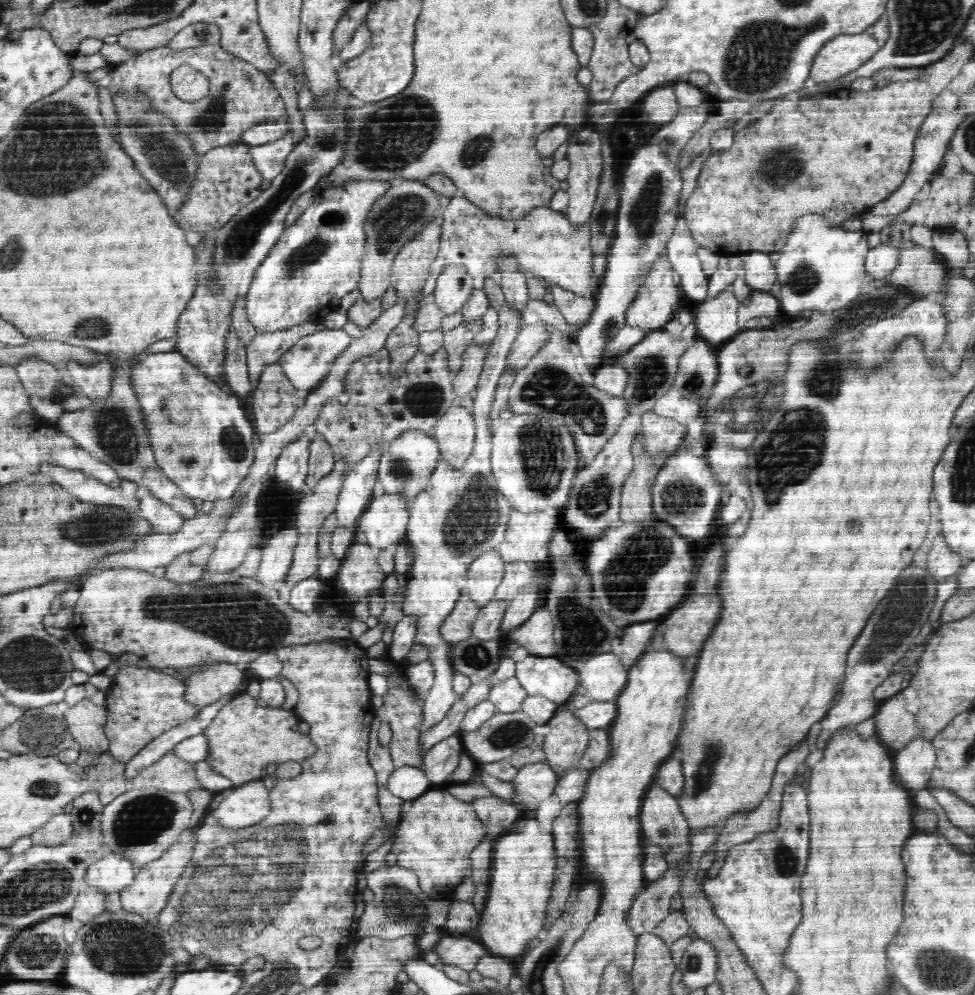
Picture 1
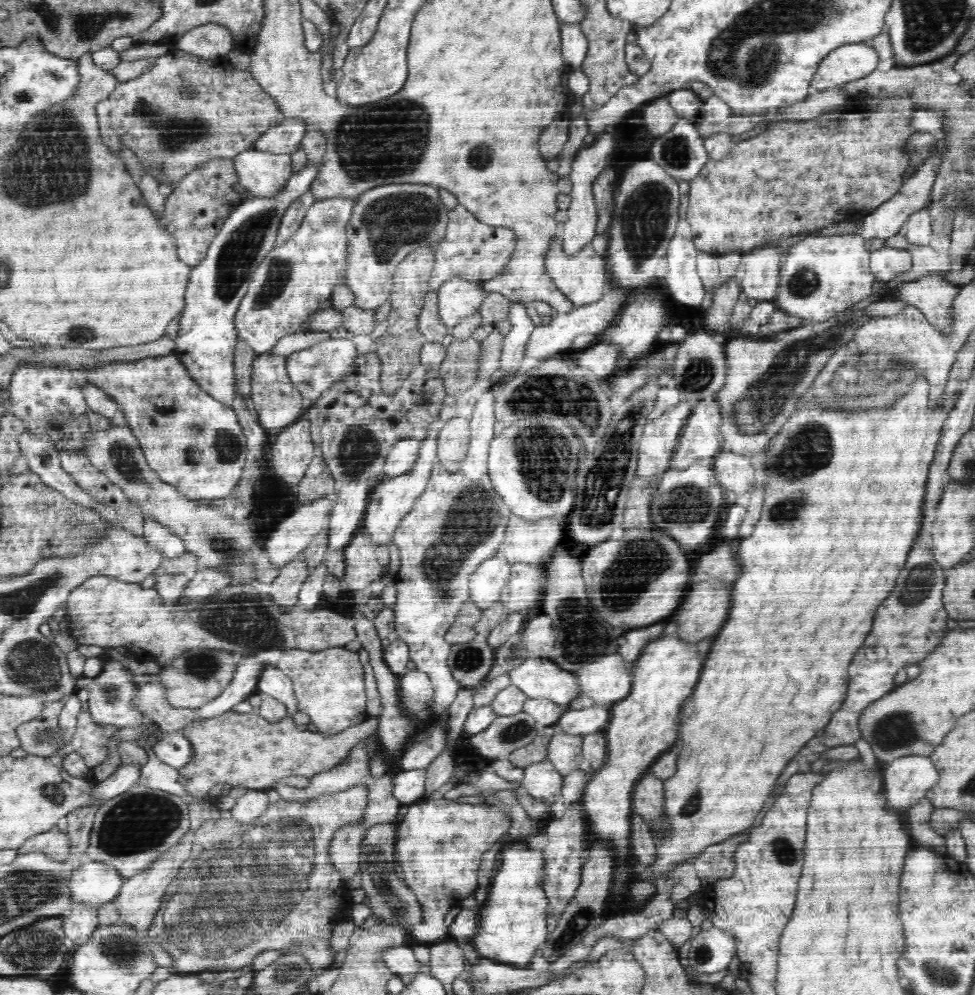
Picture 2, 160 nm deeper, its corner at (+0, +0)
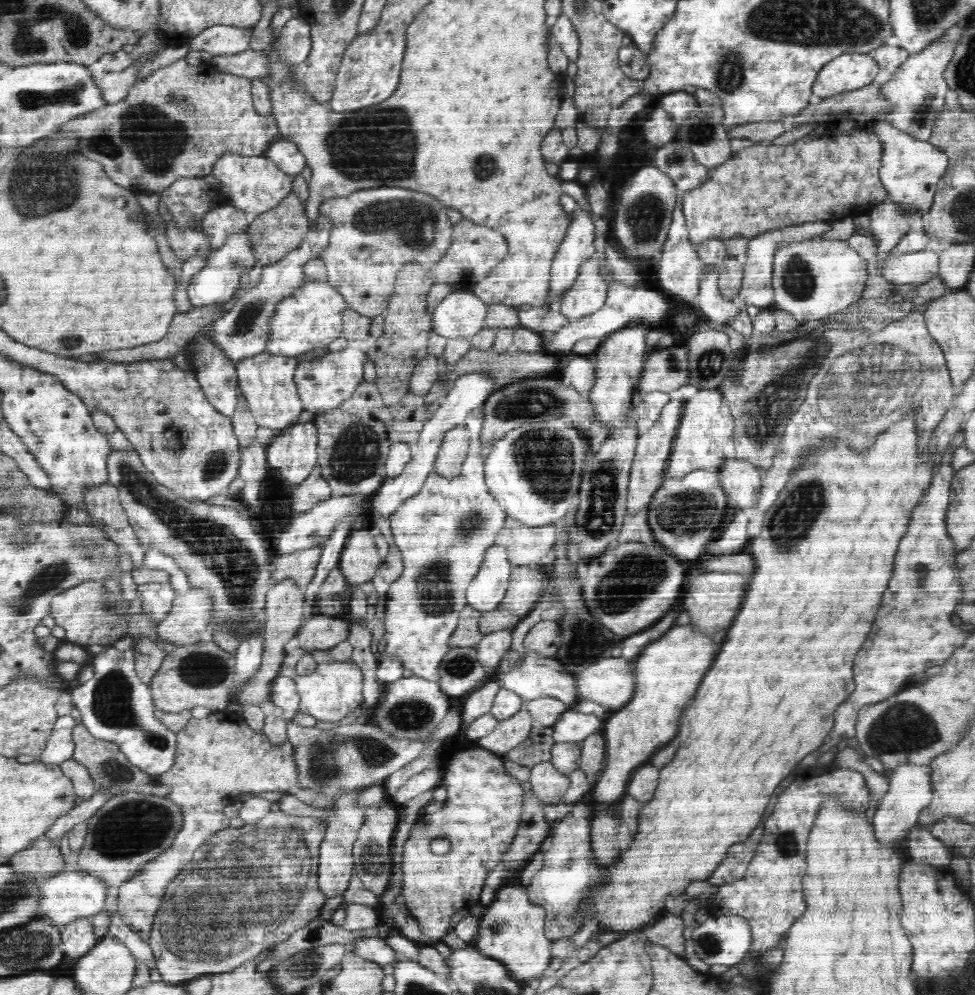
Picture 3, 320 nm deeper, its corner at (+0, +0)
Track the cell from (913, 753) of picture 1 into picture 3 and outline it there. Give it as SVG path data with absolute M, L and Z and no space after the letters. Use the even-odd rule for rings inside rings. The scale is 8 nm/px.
M900 764L888 777L889 788L874 814L876 836L880 836L880 844L898 844L906 842L908 832L917 824L920 813L932 800L930 765Z

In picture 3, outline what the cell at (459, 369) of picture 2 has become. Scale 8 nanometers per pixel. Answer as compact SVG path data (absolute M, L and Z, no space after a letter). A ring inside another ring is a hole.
M473 347L468 352L458 360L454 362L454 368L446 372L446 382L439 382L436 380L434 386L426 394L426 401L428 406L437 400L443 399L450 389L453 388L455 380L462 375L470 373L488 373L496 379L498 386L504 387L508 384L514 384L518 380L523 380L527 376L536 376L536 374L550 374L554 372L556 368L562 367L563 362L558 362L558 358L561 356L554 354L547 354L546 352L535 352L535 353L526 353L524 351L519 351L516 349L511 349L504 353L496 353L493 350L480 350Z

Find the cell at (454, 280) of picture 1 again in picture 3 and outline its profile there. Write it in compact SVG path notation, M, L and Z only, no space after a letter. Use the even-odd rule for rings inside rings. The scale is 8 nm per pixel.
M459 286L435 307L432 329L447 340L467 338L471 341L476 332L485 327L487 308L488 305L469 286Z

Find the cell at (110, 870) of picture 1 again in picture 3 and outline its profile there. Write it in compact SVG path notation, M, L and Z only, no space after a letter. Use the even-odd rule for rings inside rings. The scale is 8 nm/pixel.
M67 867L65 870L55 873L52 878L48 878L42 889L39 890L39 895L42 896L42 899L39 900L39 908L42 910L40 919L52 926L65 926L74 922L76 918L94 916L97 912L106 910L104 901L106 900L107 889L108 886L104 885L103 878L94 877L91 873Z

